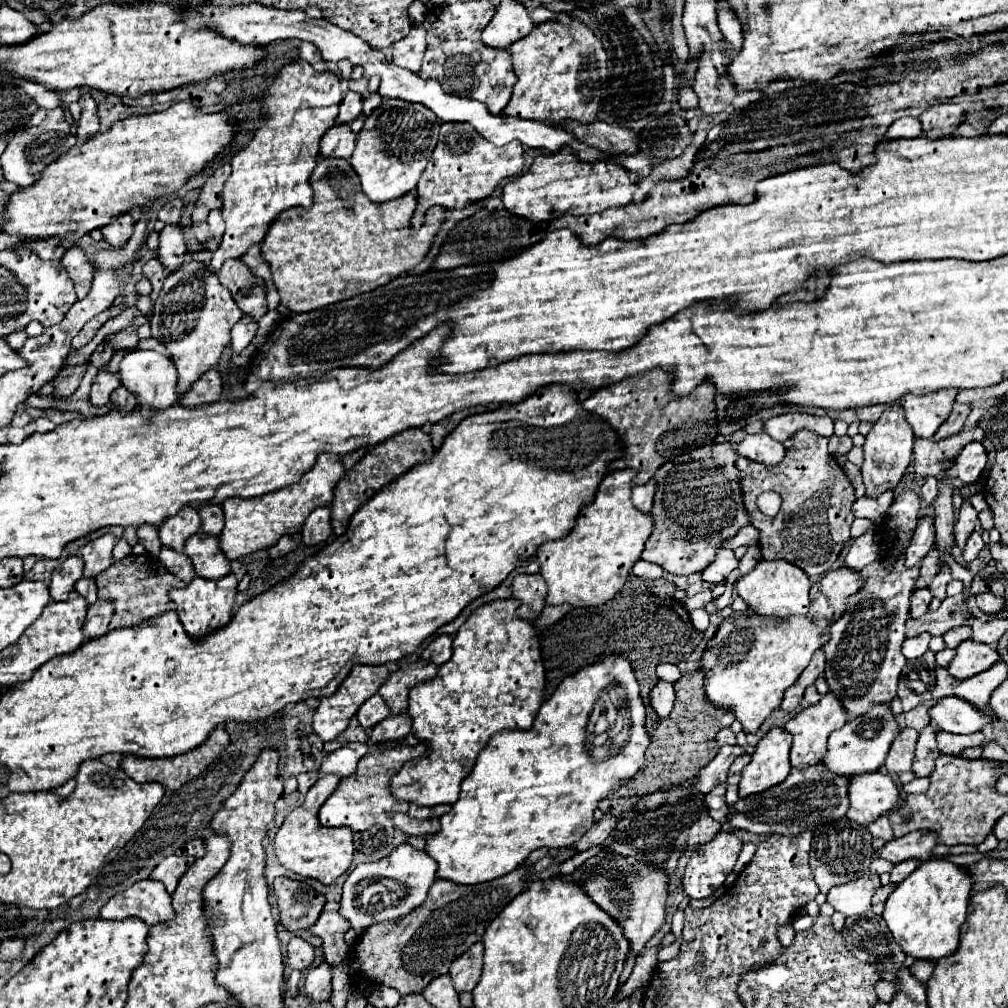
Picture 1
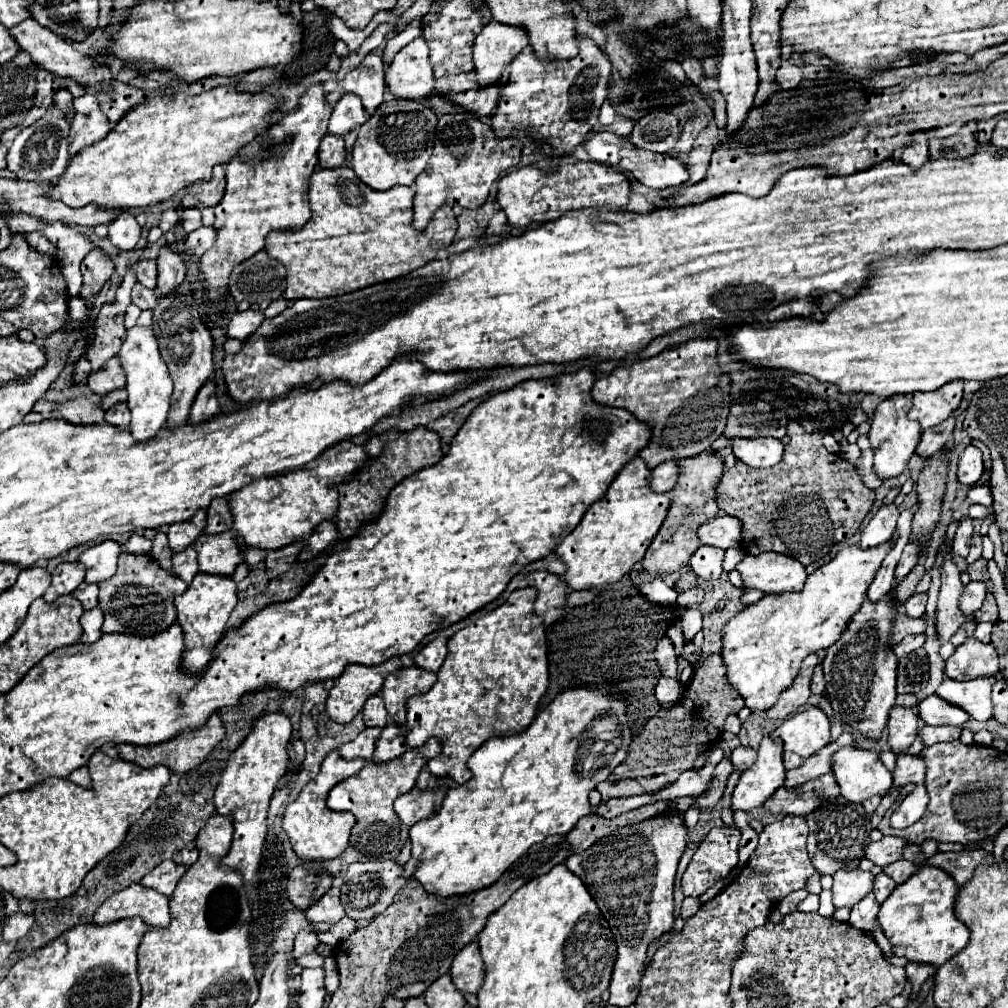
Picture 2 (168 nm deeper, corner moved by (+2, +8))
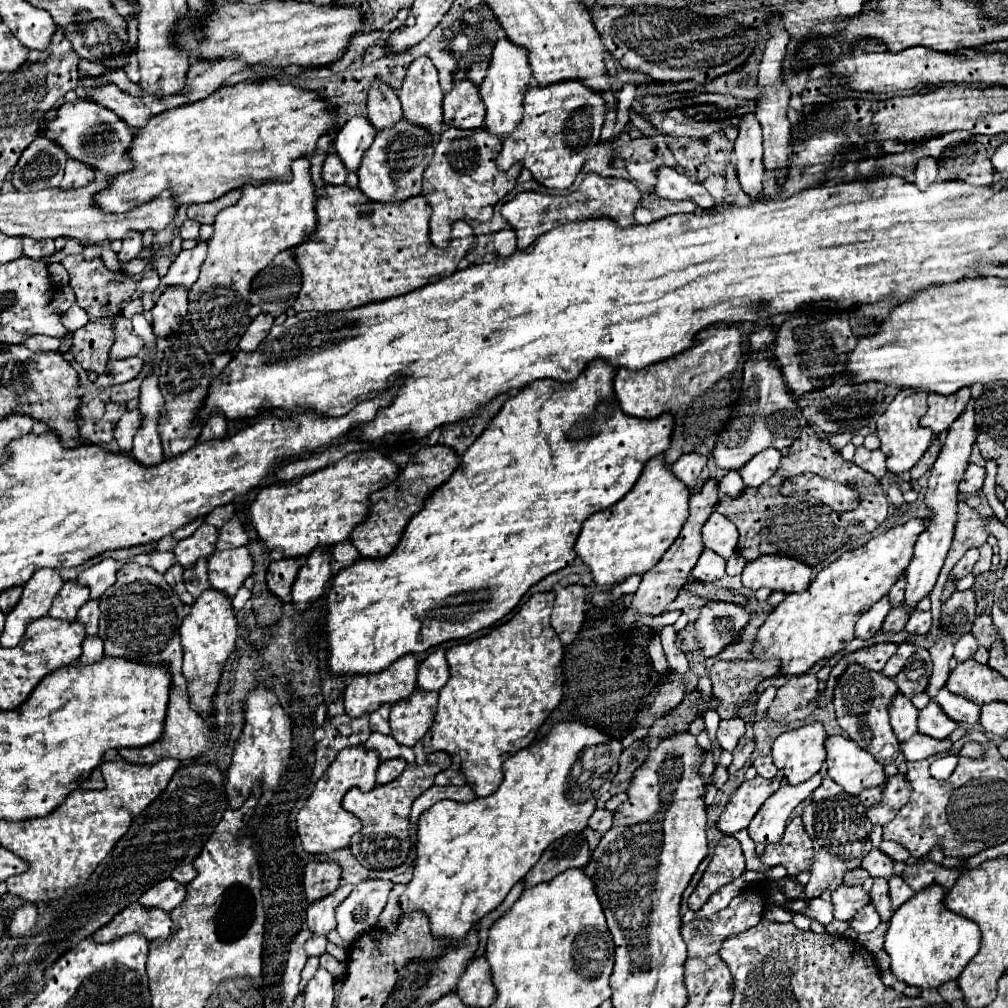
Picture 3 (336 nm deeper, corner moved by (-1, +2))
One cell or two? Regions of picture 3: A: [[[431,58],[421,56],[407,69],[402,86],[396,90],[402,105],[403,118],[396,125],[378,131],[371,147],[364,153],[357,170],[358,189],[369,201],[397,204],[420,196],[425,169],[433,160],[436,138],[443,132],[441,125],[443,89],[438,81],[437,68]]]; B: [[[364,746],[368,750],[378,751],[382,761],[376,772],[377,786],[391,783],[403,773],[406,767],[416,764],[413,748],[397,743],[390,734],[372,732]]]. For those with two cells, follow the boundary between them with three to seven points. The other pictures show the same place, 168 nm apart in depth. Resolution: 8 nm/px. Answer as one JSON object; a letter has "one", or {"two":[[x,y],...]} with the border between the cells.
{"A":{"two":[[403,118],[421,126],[436,137]]},"B":{"two":[[382,762],[389,758],[397,758],[402,759],[407,766]]}}

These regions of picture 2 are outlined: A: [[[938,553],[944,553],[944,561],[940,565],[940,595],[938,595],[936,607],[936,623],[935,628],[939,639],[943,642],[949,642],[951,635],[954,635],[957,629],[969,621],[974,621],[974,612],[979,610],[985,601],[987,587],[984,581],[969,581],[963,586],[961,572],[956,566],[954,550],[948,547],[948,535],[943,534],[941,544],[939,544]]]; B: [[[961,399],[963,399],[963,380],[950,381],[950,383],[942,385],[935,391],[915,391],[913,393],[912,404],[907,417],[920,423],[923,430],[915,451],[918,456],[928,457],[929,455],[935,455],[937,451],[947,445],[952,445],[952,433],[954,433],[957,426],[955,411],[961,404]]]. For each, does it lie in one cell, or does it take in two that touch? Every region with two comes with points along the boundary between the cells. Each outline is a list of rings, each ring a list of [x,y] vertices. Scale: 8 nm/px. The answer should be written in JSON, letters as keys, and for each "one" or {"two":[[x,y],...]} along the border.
{"A":{"two":[[963,586],[958,599],[958,606],[966,613],[973,612]]},"B":{"two":[[954,412],[938,424],[923,430]]}}

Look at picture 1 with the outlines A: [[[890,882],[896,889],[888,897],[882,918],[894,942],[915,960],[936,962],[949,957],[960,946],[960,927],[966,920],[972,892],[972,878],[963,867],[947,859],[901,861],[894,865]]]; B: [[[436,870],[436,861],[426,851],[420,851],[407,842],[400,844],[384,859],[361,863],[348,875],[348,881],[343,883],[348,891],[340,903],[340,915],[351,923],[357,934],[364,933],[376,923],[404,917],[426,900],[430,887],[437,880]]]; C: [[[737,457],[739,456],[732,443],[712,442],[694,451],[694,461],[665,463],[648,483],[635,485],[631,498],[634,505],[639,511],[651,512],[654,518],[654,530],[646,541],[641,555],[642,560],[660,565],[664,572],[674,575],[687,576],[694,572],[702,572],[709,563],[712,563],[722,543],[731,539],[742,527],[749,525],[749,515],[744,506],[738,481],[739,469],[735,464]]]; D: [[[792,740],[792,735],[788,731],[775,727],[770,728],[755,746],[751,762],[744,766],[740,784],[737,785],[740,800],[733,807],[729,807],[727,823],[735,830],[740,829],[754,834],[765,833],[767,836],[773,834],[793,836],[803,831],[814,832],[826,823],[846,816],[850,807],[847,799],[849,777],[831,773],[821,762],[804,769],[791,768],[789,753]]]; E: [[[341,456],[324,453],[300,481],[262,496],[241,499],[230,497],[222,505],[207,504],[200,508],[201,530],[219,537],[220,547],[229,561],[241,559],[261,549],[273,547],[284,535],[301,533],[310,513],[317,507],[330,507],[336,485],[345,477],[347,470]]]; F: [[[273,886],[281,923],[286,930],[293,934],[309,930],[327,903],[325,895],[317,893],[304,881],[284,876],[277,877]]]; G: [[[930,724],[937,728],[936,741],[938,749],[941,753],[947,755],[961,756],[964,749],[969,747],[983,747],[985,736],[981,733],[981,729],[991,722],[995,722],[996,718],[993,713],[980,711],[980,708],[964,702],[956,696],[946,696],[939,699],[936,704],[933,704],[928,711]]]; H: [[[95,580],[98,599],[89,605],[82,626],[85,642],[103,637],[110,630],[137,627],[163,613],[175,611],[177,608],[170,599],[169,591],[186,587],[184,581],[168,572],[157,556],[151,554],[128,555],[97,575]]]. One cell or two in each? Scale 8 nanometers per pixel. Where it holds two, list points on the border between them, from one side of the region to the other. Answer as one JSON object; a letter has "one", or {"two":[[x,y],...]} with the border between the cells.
{"A":{"two":[[918,861],[914,870],[896,885]]},"B":"one","C":{"two":[[652,479],[656,482],[657,489],[653,496],[651,511]]},"D":{"two":[[791,768],[787,776],[777,784],[756,794],[749,794],[740,798]]},"E":{"two":[[221,505],[224,521],[219,536]]},"F":"one","G":{"two":[[937,730],[955,733],[979,732]]},"H":{"two":[[98,599],[107,599],[112,604],[113,611],[108,623],[110,629]]}}

